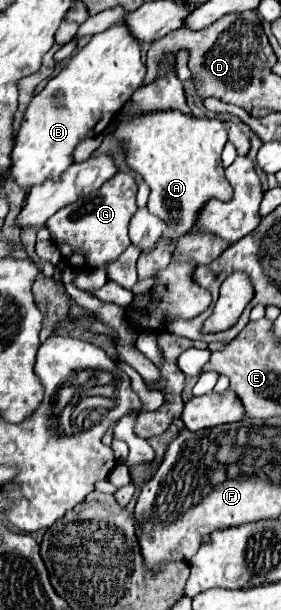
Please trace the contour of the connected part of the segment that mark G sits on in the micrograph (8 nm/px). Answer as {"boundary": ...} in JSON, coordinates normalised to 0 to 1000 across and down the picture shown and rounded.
{"boundary":[[[423,282],[395,295],[381,295],[381,302],[352,308],[352,315],[295,321],[295,328],[274,328],[267,334],[196,348],[167,361],[167,374],[181,377],[189,397],[210,403],[224,426],[267,439],[367,439],[381,430],[409,426],[466,400],[452,387],[452,367],[466,354],[488,348],[480,321],[488,302],[473,289]]]}

